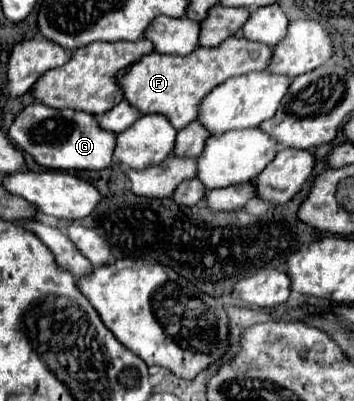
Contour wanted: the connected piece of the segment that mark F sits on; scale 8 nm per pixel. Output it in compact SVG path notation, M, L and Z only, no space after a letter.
M227 38L223 40L217 48L195 48L191 54L187 56L165 56L165 54L157 54L151 52L147 56L143 56L139 62L131 64L129 68L123 68L117 72L117 86L123 92L123 100L131 102L131 106L139 112L139 114L163 114L171 126L175 130L181 130L183 126L187 126L191 120L195 120L195 110L197 104L201 102L203 96L209 94L211 88L219 86L221 82L225 82L231 76L243 76L249 72L257 72L257 70L265 70L267 62L271 58L271 48L261 44L261 42L251 42L245 38Z

